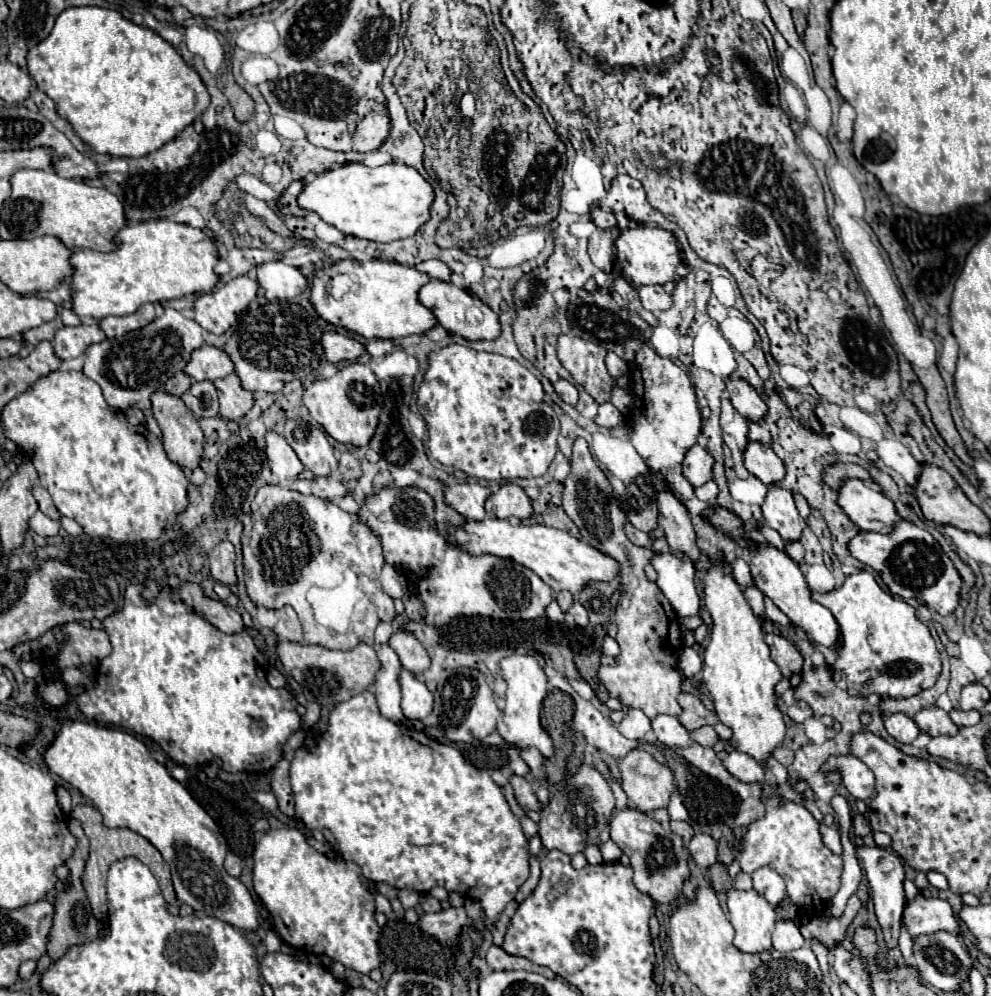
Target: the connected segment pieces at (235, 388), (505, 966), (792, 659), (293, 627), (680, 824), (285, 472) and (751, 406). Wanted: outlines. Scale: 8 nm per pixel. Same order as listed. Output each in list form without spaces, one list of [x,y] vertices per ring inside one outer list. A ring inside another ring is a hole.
[[[236,374],[216,380],[214,386],[216,386],[218,398],[220,398],[220,418],[240,420],[254,406],[252,394],[248,390],[240,388],[240,380]]]
[[[492,946],[486,954],[486,962],[492,970],[526,970],[526,972],[536,972],[546,978],[556,978],[556,974],[544,966],[536,966],[526,958],[520,956],[510,956],[506,954],[500,946]]]
[[[768,632],[764,636],[766,644],[770,646],[770,652],[772,652],[772,660],[782,668],[784,676],[790,678],[792,672],[800,672],[800,652],[796,650],[794,644],[790,644],[784,636],[780,634],[774,634],[774,632]]]
[[[284,606],[276,610],[278,624],[274,626],[274,632],[280,640],[290,640],[290,642],[302,642],[302,626],[298,622],[296,612],[290,606]]]
[[[671,820],[670,828],[675,834],[682,837],[685,843],[689,842],[695,834],[693,827],[689,823],[684,821]]]
[[[268,432],[266,436],[266,456],[268,456],[268,464],[270,470],[280,478],[280,480],[294,480],[298,474],[304,472],[302,462],[298,460],[296,452],[288,446],[288,442],[276,434],[276,432]]]
[[[728,378],[726,392],[728,392],[728,398],[738,414],[742,414],[744,418],[748,418],[752,422],[760,422],[764,418],[766,404],[762,402],[758,392],[746,380]]]

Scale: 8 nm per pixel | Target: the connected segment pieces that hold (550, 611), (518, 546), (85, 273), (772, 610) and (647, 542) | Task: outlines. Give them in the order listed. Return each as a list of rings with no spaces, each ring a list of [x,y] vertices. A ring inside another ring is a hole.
[[[556,600],[546,608],[546,618],[548,618],[548,622],[550,624],[562,624],[564,622],[564,612],[558,608],[558,604],[556,604]]]
[[[484,518],[480,522],[468,520],[462,524],[462,530],[472,534],[474,538],[460,548],[472,556],[482,556],[482,554],[492,554],[500,558],[510,558],[532,572],[536,572],[554,592],[568,590],[576,594],[582,590],[590,580],[602,580],[608,582],[614,576],[618,576],[618,564],[610,556],[604,556],[584,540],[578,540],[570,536],[564,530],[558,528],[548,528],[544,524],[532,524],[532,526],[512,526],[508,520],[492,520]]]
[[[148,220],[144,224],[134,224],[134,226],[124,226],[122,230],[118,230],[118,234],[114,236],[114,242],[118,244],[118,250],[112,250],[112,252],[96,252],[96,250],[78,250],[72,254],[70,258],[70,266],[72,266],[72,276],[70,276],[70,292],[72,292],[72,312],[80,318],[94,318],[94,320],[102,320],[106,316],[126,316],[126,314],[132,314],[136,312],[136,308],[140,308],[142,304],[148,304],[148,302],[166,302],[166,300],[174,300],[174,298],[182,298],[186,294],[204,294],[204,292],[210,292],[214,288],[214,284],[218,282],[218,276],[214,274],[214,264],[218,262],[218,256],[216,256],[216,242],[210,234],[206,234],[204,230],[196,230],[196,228],[190,228],[186,224],[178,224],[178,222],[172,222],[172,220]]]
[[[766,598],[764,600],[764,604],[766,604],[766,618],[770,618],[772,622],[776,622],[776,624],[790,624],[790,620],[788,620],[788,616],[784,616],[782,612],[780,612],[780,608],[770,600],[770,598]]]
[[[626,522],[624,524],[624,530],[626,530],[626,536],[628,536],[628,540],[634,544],[634,546],[652,546],[652,540],[650,540],[650,536],[646,534],[646,532],[640,532],[640,530],[636,530],[630,522]]]

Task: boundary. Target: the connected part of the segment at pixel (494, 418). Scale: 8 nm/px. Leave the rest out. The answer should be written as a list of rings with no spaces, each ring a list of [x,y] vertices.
[[[450,344],[430,354],[430,368],[418,390],[418,408],[428,424],[428,448],[432,458],[444,466],[458,468],[468,476],[482,480],[512,480],[542,476],[554,454],[558,438],[558,416],[544,402],[544,390],[538,378],[514,358],[476,352],[468,346]]]

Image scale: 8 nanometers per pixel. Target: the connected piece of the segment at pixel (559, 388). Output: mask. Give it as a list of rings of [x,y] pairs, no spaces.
[[[558,380],[558,382],[554,384],[554,390],[556,390],[556,394],[558,394],[566,404],[576,406],[576,402],[578,402],[578,390],[576,390],[568,380]]]

